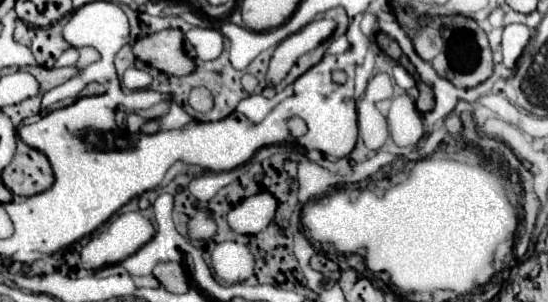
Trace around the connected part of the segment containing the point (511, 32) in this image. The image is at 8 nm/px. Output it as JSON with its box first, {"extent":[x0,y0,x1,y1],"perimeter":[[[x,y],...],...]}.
{"extent":[503,23,531,69],"perimeter":[[[513,23],[513,25],[507,25],[505,27],[505,33],[503,33],[503,65],[507,69],[513,69],[519,55],[523,53],[525,45],[529,43],[531,39],[531,31],[527,29],[527,25],[521,25],[521,23]]]}

